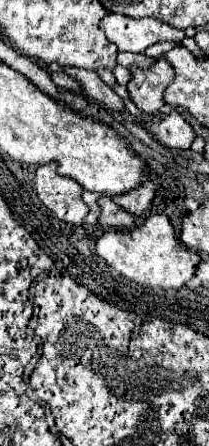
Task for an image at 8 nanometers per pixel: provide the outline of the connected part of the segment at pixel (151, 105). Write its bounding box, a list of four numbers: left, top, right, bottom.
[127,59,175,113]

